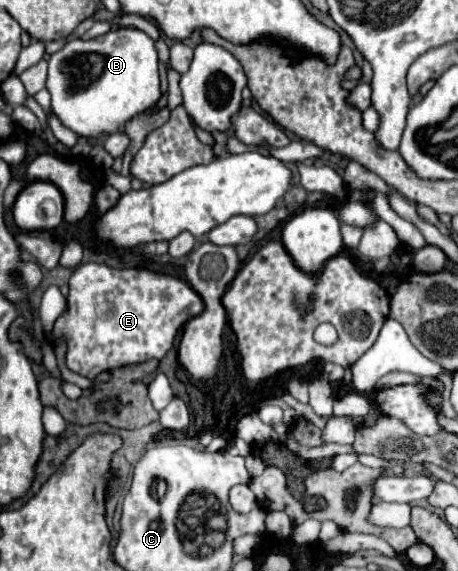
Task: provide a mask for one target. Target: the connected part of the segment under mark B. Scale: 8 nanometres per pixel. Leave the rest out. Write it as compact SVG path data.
M129 27L111 29L91 41L73 39L51 55L47 89L51 93L51 109L65 127L89 139L113 135L161 97L155 43L147 33Z

